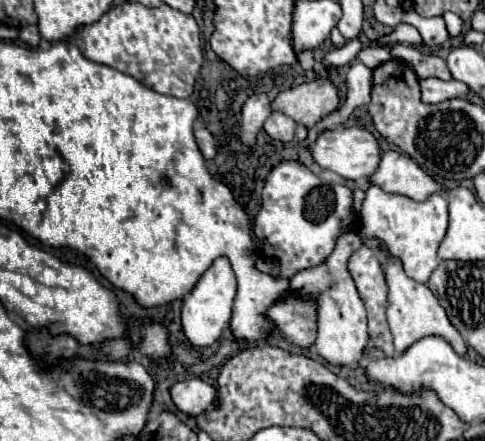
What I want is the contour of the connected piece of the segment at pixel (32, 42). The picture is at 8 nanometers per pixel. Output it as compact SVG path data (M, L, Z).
M32 24L32 26L24 26L24 28L20 28L20 40L26 42L28 46L32 46L32 48L40 46L40 40L42 40L42 38L40 38L38 26Z

